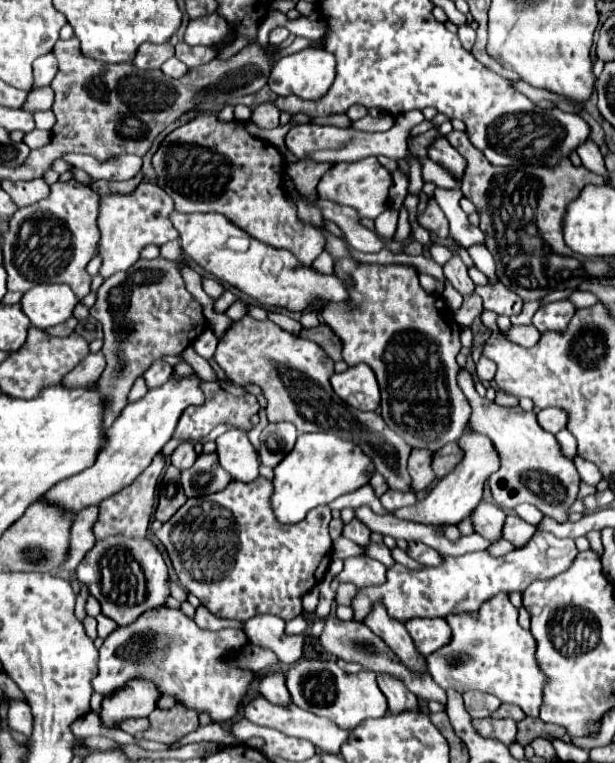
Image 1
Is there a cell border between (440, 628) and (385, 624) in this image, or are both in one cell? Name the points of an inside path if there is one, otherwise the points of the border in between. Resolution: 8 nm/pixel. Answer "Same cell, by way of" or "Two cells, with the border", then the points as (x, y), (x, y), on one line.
Two cells, with the border (405, 623), (406, 630), (412, 637), (417, 651), (426, 657)

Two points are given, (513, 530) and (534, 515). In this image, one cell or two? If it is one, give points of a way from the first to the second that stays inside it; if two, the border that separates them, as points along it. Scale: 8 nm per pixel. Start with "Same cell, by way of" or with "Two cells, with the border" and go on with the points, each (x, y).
Two cells, with the border (513, 511), (513, 513), (516, 513), (518, 516), (520, 516), (522, 520), (525, 520), (527, 523), (533, 524), (534, 526), (538, 526)

